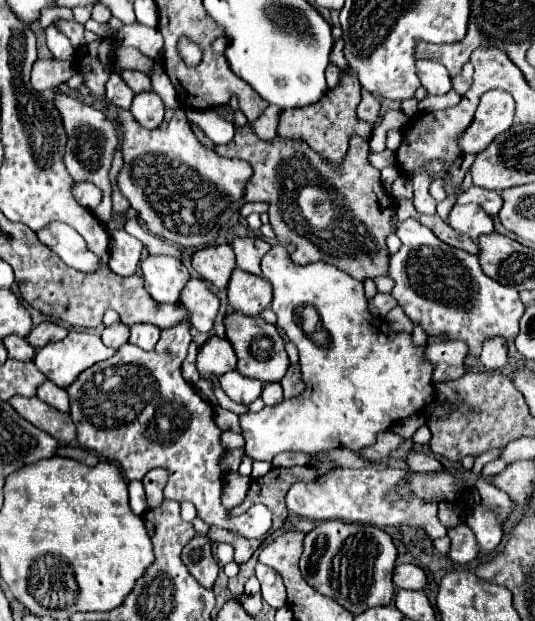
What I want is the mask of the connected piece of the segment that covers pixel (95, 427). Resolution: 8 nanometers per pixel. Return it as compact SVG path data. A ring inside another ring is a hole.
M182 319L178 325L162 329L160 341L148 353L138 347L126 343L122 345L114 357L100 361L98 365L88 367L80 377L66 389L70 395L70 417L76 425L76 439L80 447L100 453L102 457L120 463L122 475L132 479L142 479L150 469L162 467L168 471L168 483L164 489L164 497L172 501L190 501L198 509L198 517L202 517L208 525L218 525L236 531L242 537L262 537L272 527L272 513L264 505L254 505L244 515L236 517L236 521L228 521L228 511L222 507L222 469L220 457L224 447L220 445L220 429L214 423L212 407L196 395L194 387L182 377L182 363L186 359L188 343L190 343L190 323Z

